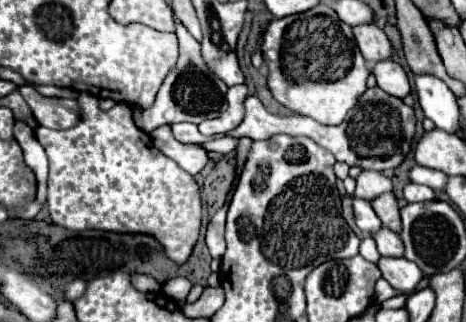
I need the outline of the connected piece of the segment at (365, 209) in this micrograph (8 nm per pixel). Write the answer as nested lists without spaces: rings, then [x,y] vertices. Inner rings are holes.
[[[354,199],[354,215],[356,215],[356,225],[364,231],[364,233],[376,233],[382,229],[382,223],[378,219],[378,215],[374,213],[372,205],[364,199]]]

